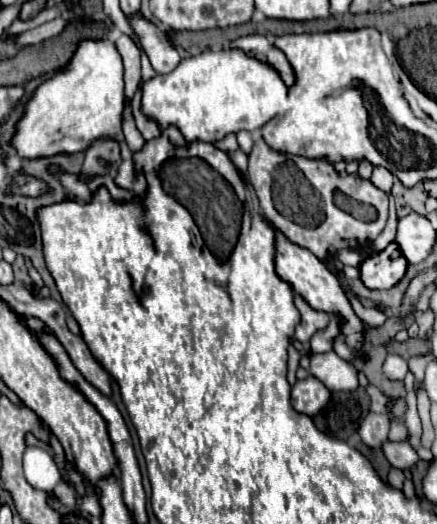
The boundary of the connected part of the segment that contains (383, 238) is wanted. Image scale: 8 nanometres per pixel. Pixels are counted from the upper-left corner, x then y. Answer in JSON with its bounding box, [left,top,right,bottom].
[372,194,398,252]

